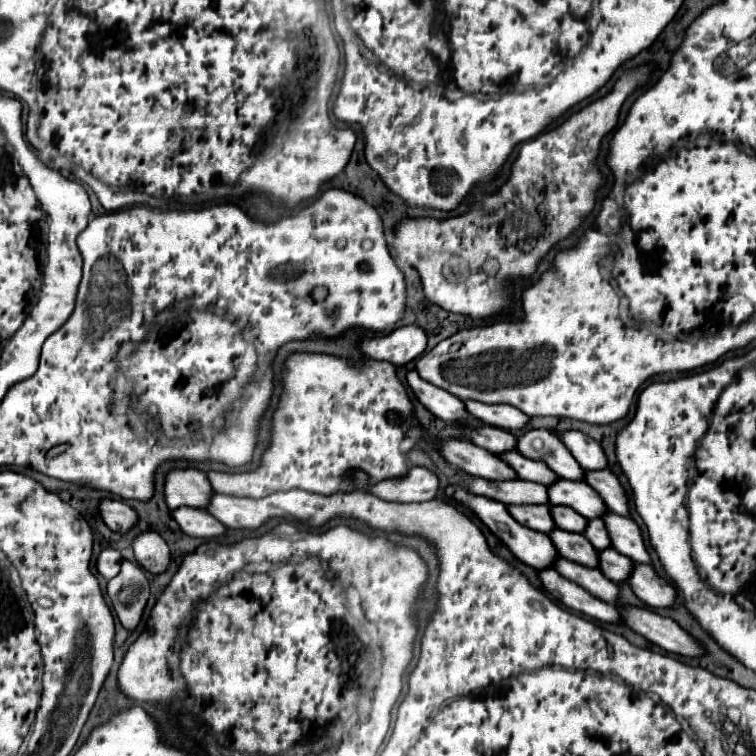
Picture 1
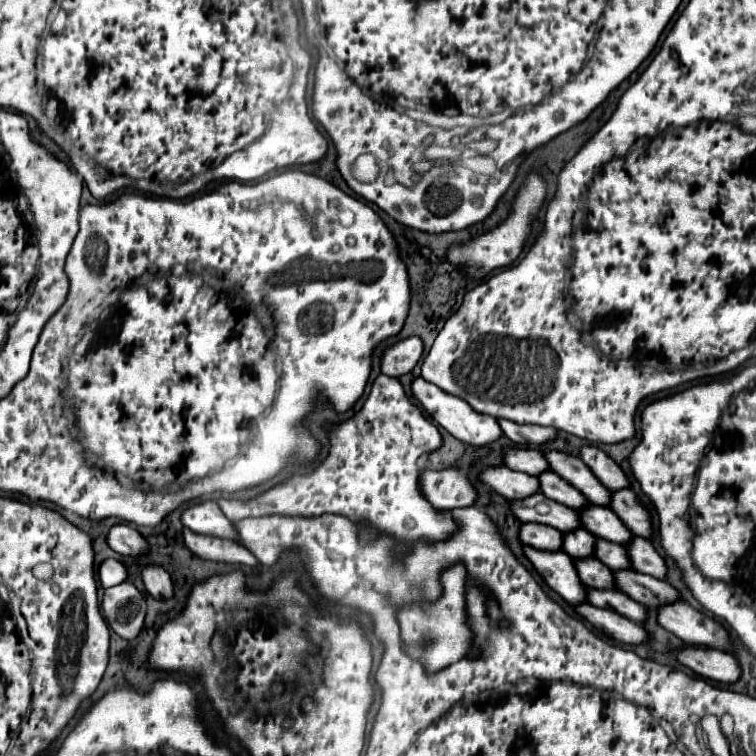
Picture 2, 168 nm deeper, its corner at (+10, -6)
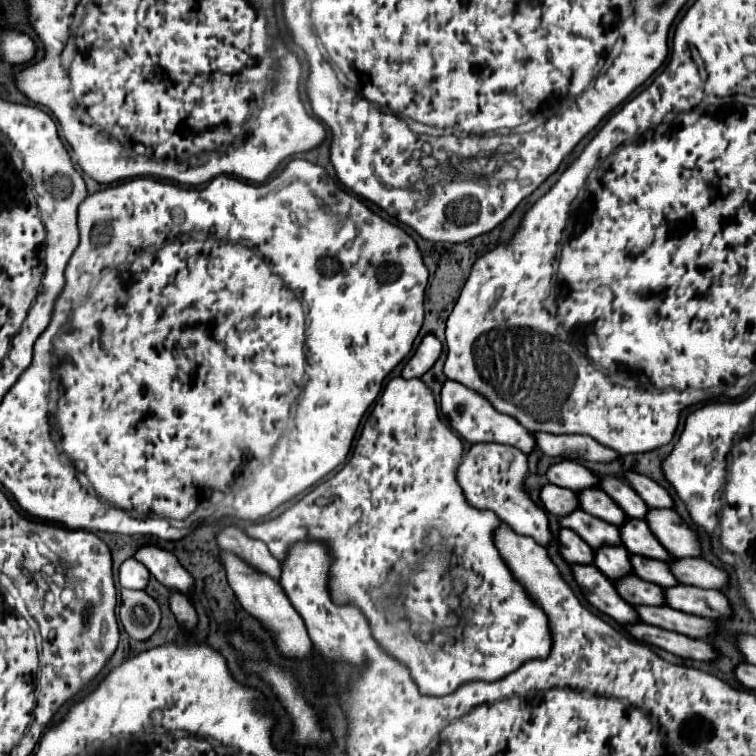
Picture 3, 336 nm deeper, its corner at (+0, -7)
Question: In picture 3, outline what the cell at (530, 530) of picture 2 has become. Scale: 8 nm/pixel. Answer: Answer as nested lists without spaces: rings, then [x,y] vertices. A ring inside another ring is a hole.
[[[559,529],[559,553],[567,563],[583,563],[589,565],[591,563],[591,547],[587,547],[587,543],[569,529]]]

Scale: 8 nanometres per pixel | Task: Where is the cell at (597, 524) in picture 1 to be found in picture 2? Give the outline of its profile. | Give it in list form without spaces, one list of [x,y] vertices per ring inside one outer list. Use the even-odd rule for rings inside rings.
[[[603,538],[597,540],[595,558],[601,560],[601,562],[605,562],[613,572],[633,568],[633,566],[629,566],[629,558],[625,558],[625,546],[607,542],[607,540],[603,540]]]

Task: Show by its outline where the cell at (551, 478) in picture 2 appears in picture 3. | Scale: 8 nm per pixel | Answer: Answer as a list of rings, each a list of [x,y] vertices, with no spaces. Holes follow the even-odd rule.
[[[597,487],[581,489],[577,493],[577,499],[579,499],[579,505],[583,511],[587,511],[593,517],[599,517],[611,525],[619,527],[619,523],[623,523],[623,519],[627,519],[623,509],[605,491],[601,491]]]

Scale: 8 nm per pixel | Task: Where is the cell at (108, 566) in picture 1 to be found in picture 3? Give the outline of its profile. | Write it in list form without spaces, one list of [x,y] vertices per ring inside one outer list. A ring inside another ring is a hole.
[[[127,559],[121,567],[119,567],[119,585],[127,587],[127,589],[145,589],[147,581],[149,581],[151,573],[137,563],[137,559]]]

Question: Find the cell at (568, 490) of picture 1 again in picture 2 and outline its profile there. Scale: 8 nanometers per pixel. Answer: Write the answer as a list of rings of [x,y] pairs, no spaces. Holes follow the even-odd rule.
[[[587,506],[585,510],[581,510],[581,522],[583,528],[587,528],[597,538],[607,538],[609,542],[617,542],[621,546],[625,546],[625,542],[633,538],[633,532],[625,530],[625,524],[617,520],[613,510],[609,510],[607,506]]]

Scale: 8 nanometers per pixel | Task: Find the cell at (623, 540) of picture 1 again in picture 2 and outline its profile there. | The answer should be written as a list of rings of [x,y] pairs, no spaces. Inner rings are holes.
[[[633,538],[633,542],[627,544],[627,552],[633,562],[633,570],[637,570],[641,574],[649,574],[659,580],[665,580],[667,564],[659,556],[659,552],[651,546],[651,542],[647,542],[643,538]]]

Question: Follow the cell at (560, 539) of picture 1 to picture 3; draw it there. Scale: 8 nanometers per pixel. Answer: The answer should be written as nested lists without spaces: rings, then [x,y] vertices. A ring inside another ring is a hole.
[[[625,575],[615,581],[617,593],[633,605],[665,605],[663,603],[663,587],[655,583],[647,583],[637,575]]]

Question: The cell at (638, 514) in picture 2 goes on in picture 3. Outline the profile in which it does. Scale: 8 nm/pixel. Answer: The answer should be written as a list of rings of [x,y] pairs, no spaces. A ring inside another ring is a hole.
[[[647,509],[647,525],[673,557],[699,557],[697,533],[673,509]]]

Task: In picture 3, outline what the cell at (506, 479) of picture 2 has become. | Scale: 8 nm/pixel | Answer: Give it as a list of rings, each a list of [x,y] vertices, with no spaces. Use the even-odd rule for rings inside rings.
[[[551,483],[541,487],[539,497],[541,497],[541,503],[547,507],[547,511],[553,515],[567,515],[577,509],[577,495],[573,491],[555,487]]]

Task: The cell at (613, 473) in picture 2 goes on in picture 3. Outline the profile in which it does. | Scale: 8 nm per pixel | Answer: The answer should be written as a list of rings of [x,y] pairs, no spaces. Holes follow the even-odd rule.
[[[625,471],[623,477],[649,507],[673,507],[673,501],[669,497],[669,493],[661,485],[651,481],[649,477],[639,475],[635,471]]]

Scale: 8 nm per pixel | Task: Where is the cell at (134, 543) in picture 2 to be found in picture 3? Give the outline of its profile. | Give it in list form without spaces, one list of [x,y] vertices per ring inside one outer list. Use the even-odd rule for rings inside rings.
[[[141,545],[133,557],[139,563],[143,563],[151,571],[151,575],[157,577],[157,581],[163,583],[165,587],[189,593],[191,577],[187,575],[187,571],[183,571],[183,567],[179,565],[171,551],[165,551],[157,545]]]

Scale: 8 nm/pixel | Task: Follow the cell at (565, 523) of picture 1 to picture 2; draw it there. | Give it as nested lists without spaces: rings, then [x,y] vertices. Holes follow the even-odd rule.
[[[585,528],[575,530],[575,532],[565,534],[563,550],[571,558],[589,558],[589,556],[593,556],[593,542],[597,542],[597,536],[589,534]]]

